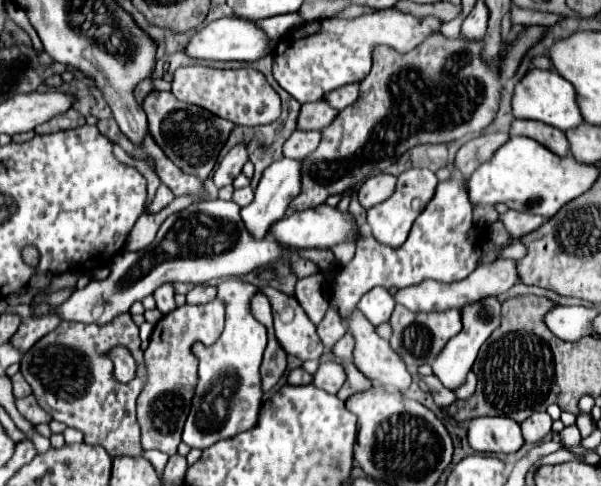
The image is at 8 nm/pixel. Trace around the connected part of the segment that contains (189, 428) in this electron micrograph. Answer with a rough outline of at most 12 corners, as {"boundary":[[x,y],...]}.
{"boundary":[[217,285],[225,331],[197,347],[183,441],[207,449],[251,429],[267,329],[257,287]]}

